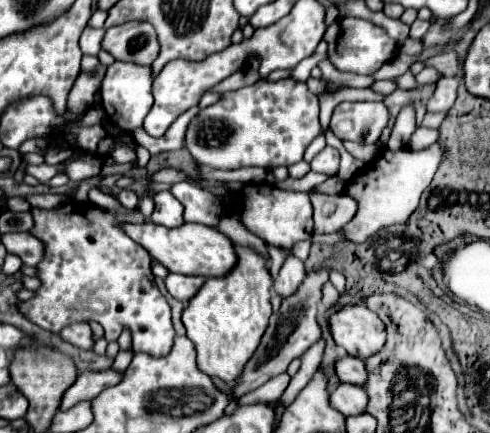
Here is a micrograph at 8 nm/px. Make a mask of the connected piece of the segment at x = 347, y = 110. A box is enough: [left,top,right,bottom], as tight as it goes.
[331,102,389,144]

